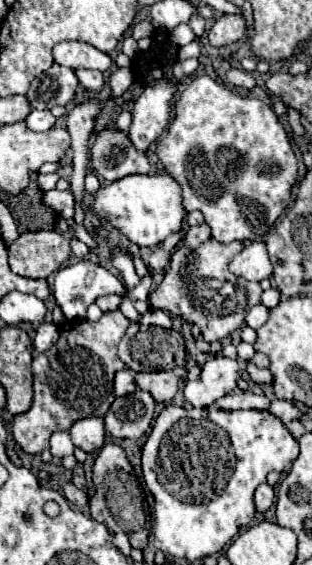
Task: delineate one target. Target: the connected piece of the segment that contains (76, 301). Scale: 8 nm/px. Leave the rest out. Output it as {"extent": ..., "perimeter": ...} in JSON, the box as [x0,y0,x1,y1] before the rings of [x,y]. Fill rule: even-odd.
{"extent":[53,259,127,321],"perimeter":[[[81,259],[77,261],[75,265],[67,265],[67,267],[61,267],[55,275],[55,283],[53,283],[53,295],[55,295],[55,301],[57,305],[61,307],[63,315],[73,321],[73,319],[85,319],[85,311],[87,307],[101,295],[127,295],[127,289],[123,285],[123,281],[119,281],[111,271],[107,271],[103,265],[99,263],[93,263],[93,261],[87,261],[87,259]]]}

